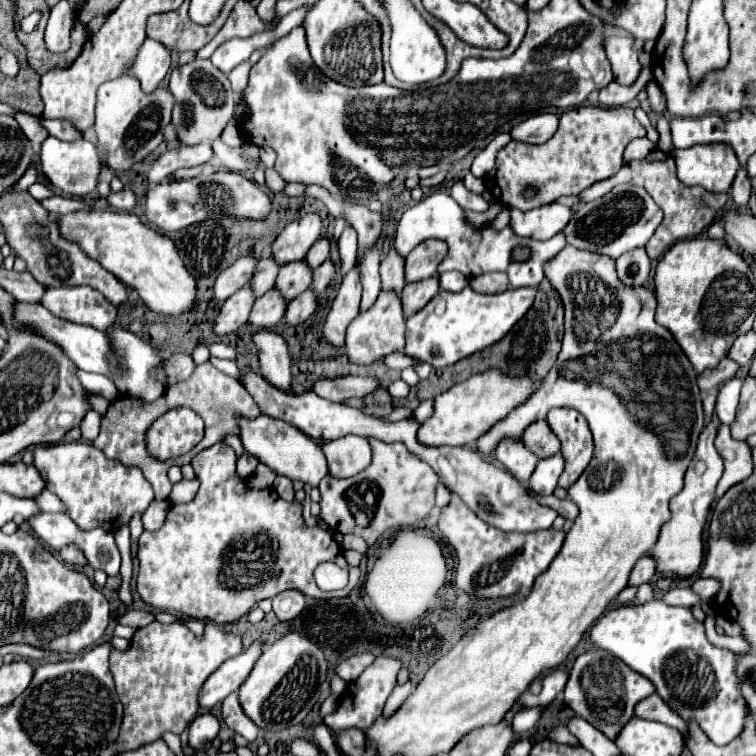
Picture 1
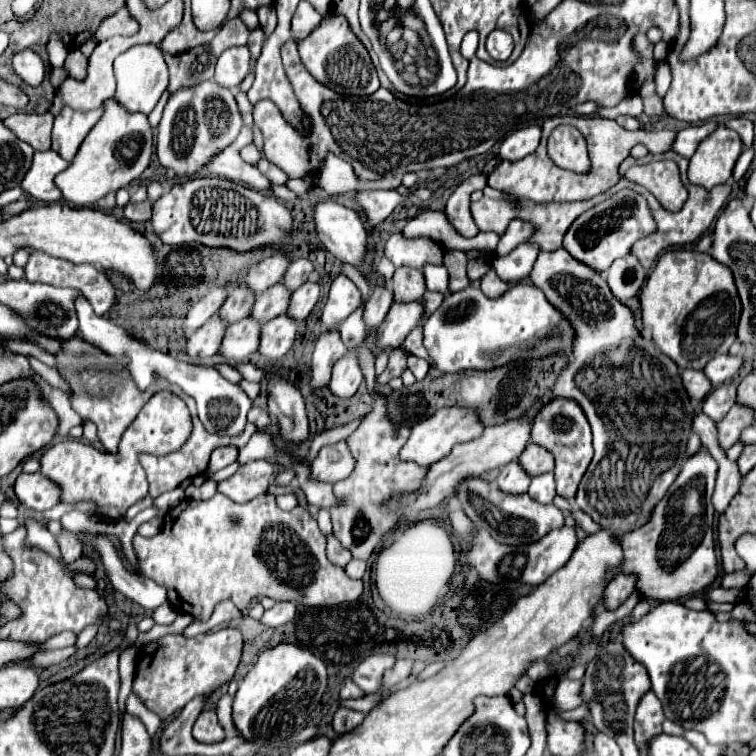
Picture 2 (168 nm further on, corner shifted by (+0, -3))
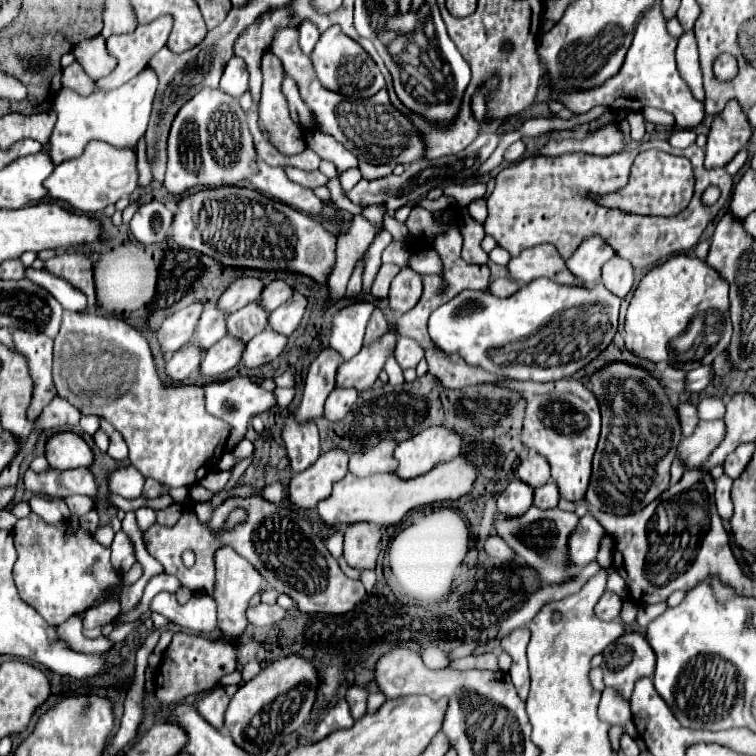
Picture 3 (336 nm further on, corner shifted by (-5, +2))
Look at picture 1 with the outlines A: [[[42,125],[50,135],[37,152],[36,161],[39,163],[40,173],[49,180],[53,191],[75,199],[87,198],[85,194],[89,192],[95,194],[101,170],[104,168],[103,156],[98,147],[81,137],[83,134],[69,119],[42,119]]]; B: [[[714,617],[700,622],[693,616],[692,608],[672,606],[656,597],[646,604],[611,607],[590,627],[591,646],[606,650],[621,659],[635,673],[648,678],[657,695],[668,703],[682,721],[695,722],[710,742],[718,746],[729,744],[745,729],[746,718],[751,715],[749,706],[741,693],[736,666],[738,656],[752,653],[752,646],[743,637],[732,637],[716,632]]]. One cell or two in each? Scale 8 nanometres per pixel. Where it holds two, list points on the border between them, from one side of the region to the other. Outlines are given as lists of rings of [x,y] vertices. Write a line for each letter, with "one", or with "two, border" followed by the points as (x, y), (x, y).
A: two, border (50, 135), (65, 141), (72, 141), (81, 137)
B: two, border (704, 622), (706, 637), (714, 644), (727, 648), (736, 655)

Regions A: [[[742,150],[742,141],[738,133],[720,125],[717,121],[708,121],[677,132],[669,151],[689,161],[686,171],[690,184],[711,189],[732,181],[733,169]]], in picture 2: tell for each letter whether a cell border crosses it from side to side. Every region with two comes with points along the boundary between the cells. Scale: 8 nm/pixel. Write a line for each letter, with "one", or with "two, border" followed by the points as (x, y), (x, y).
A: two, border (720, 126), (713, 130), (696, 147), (688, 160)

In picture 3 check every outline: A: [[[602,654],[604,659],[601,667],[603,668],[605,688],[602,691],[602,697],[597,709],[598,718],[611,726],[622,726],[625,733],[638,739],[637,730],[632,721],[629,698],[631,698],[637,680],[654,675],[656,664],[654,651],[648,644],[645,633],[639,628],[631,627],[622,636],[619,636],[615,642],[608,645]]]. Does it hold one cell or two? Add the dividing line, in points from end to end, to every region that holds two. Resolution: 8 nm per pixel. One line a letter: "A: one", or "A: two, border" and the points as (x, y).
A: two, border (605, 687), (614, 686), (628, 699)

